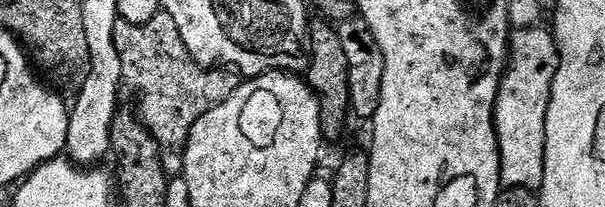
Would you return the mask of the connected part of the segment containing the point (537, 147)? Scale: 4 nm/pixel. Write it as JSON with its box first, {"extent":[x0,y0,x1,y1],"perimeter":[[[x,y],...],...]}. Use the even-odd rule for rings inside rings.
{"extent":[496,26,559,189],"perimeter":[[[547,26],[525,27],[511,36],[510,58],[500,77],[496,98],[500,181],[504,187],[539,189],[542,185],[546,157],[546,109],[550,109],[550,93],[559,64],[556,36]]]}

